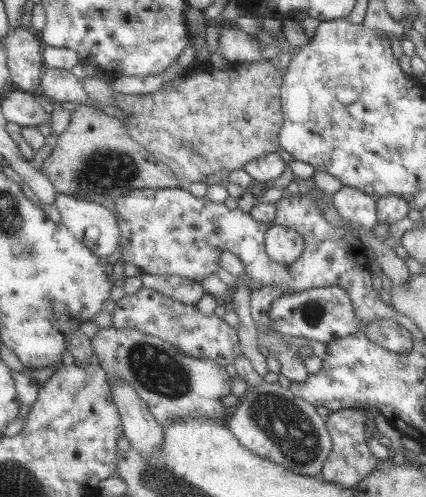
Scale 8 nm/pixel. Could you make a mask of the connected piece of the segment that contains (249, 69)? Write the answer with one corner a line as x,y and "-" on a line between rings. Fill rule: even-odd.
267,60
228,64
226,70
214,69
211,64
204,63
171,89
161,89
144,96
115,91
115,102
117,108
131,114
123,120
129,134
161,162
169,164
179,178
179,187
187,188
193,182
205,182
209,176
220,176
223,170
243,169
252,160
282,149
280,134
285,124
282,106
284,84
284,70
282,73

